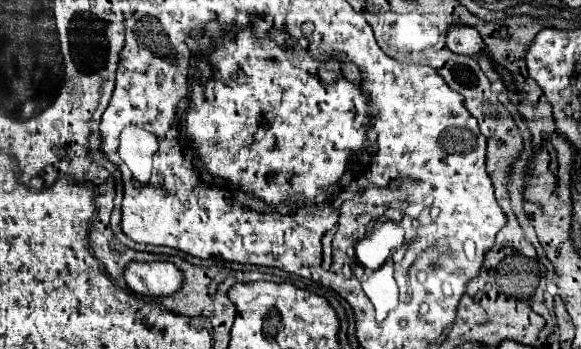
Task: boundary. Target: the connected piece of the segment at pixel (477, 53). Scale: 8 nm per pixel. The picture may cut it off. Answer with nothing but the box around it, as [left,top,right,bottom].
[446,25,484,57]

